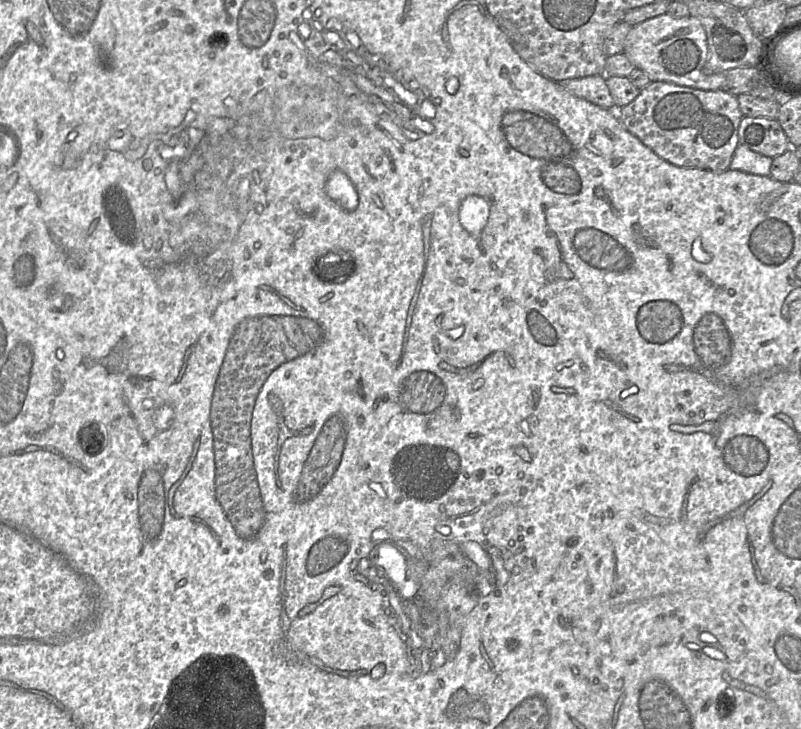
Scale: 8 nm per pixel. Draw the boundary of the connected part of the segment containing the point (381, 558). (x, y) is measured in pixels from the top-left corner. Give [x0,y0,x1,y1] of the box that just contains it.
[375,543,411,600]

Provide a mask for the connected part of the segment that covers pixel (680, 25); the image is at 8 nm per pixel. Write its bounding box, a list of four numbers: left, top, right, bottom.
[623,13,725,90]

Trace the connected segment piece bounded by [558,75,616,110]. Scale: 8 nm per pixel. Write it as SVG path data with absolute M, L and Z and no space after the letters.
M593 75L558 82L571 94L587 100L601 108L615 110L614 100L605 82L606 76Z

